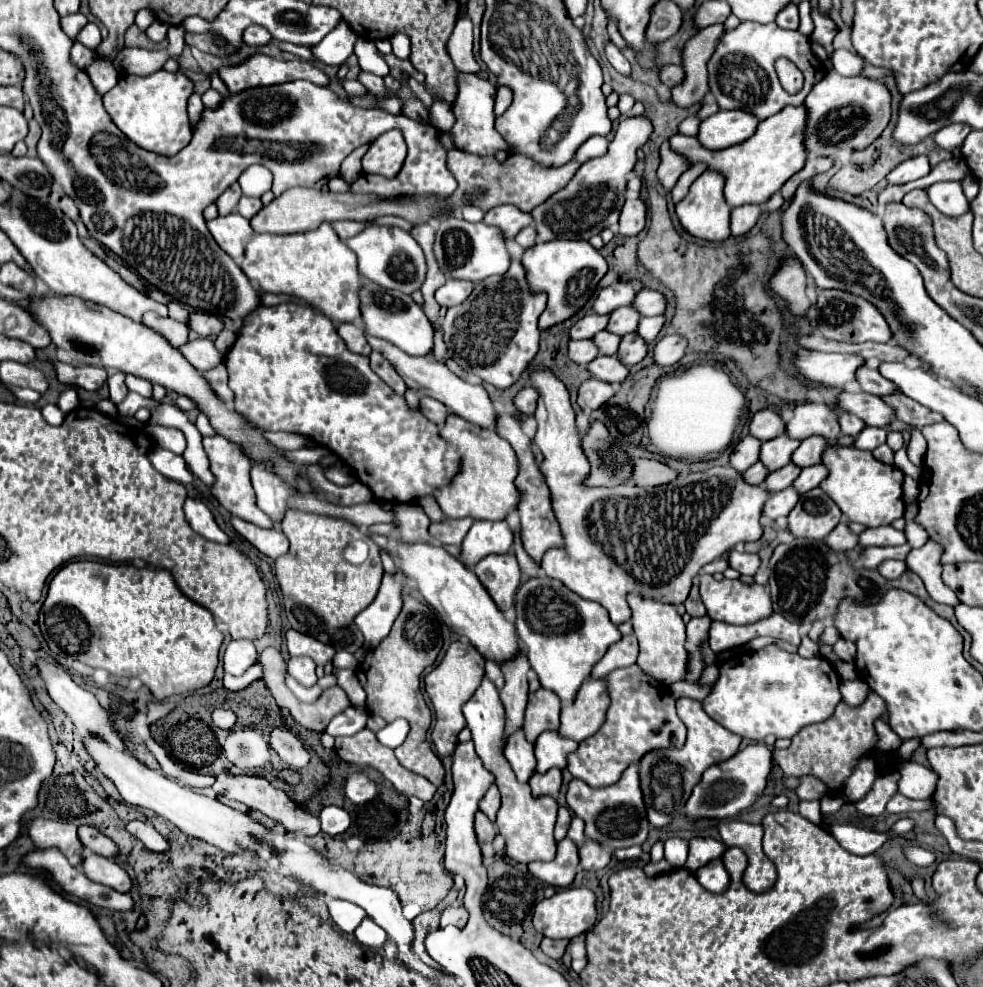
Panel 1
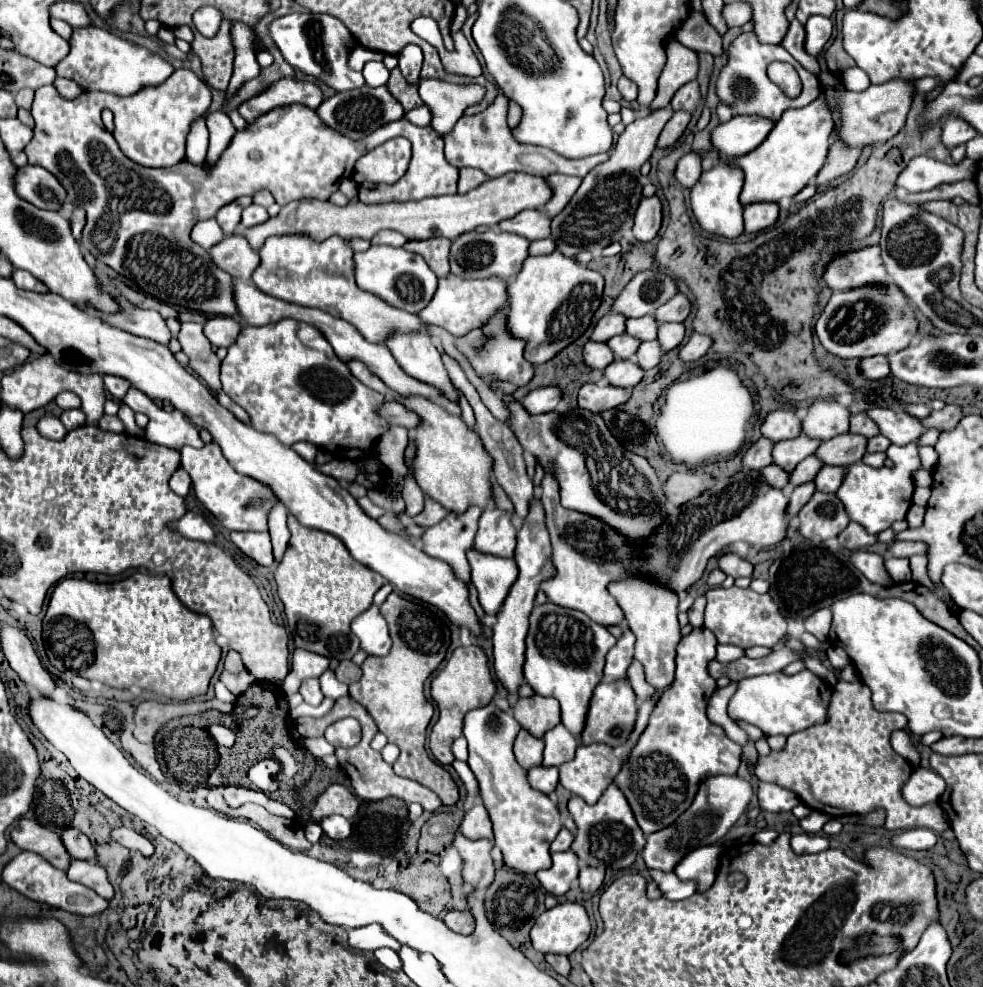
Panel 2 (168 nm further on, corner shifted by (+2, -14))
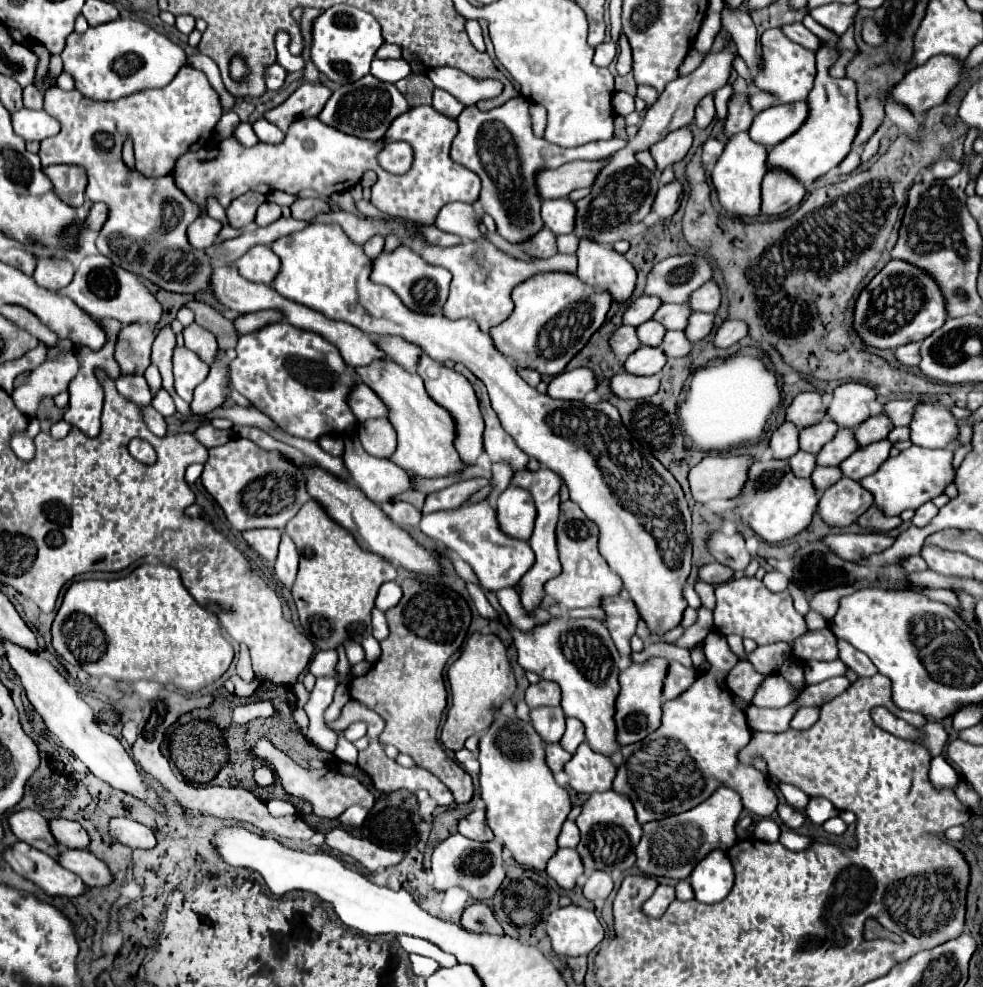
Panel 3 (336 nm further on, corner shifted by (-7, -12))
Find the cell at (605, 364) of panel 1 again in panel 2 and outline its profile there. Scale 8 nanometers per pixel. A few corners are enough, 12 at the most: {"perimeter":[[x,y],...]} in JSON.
{"perimeter":[[614,360],[604,370],[612,386],[632,388],[644,370],[632,360]]}

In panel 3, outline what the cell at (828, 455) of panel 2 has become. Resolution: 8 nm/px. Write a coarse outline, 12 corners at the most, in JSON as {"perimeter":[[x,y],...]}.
{"perimeter":[[867,418],[853,430],[859,448],[887,438],[889,418]]}

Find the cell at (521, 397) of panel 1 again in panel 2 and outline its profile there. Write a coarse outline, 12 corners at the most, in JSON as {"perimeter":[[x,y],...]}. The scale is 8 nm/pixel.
{"perimeter":[[556,386],[532,390],[522,400],[530,414],[552,412],[562,400]]}

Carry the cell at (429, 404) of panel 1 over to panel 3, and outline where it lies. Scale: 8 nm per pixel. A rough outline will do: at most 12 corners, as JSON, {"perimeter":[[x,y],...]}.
{"perimeter":[[363,382],[349,406],[359,422],[387,418],[385,402]]}

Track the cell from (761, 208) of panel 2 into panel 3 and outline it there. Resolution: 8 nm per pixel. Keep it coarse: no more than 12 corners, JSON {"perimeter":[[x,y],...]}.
{"perimeter":[[781,170],[761,186],[761,214],[781,216],[799,206],[805,186]]}

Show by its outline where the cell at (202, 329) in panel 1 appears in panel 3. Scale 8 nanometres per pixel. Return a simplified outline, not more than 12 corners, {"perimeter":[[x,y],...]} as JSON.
{"perimeter":[[275,310],[241,314],[233,320],[237,334],[251,334],[279,322]]}

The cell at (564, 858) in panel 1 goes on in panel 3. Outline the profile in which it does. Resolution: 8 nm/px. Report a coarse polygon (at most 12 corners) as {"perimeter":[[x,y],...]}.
{"perimeter":[[559,848],[547,874],[565,890],[577,884],[583,862],[573,848]]}

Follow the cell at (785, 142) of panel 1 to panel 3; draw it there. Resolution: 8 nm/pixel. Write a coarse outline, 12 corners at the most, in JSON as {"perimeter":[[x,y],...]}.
{"perimeter":[[809,14],[821,42],[803,126],[773,146],[769,170],[817,180],[851,150],[857,90],[829,76],[837,40]]}

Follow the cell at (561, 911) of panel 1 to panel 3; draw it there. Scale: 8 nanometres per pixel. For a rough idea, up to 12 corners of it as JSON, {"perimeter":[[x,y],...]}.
{"perimeter":[[591,910],[551,912],[547,934],[557,954],[585,956],[603,940]]}

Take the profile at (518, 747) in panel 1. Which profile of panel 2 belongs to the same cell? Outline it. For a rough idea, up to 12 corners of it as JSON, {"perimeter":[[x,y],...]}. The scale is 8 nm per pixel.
{"perimeter":[[520,730],[514,754],[524,770],[542,764],[542,738]]}

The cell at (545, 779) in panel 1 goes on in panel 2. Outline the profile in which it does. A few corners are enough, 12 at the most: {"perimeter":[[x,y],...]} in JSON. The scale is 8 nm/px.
{"perimeter":[[530,768],[532,788],[550,794],[558,786],[558,768]]}

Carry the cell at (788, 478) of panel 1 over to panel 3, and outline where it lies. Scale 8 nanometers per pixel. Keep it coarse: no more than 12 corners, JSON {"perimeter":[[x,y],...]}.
{"perimeter":[[839,430],[817,454],[817,466],[839,466],[857,450],[853,430]]}

